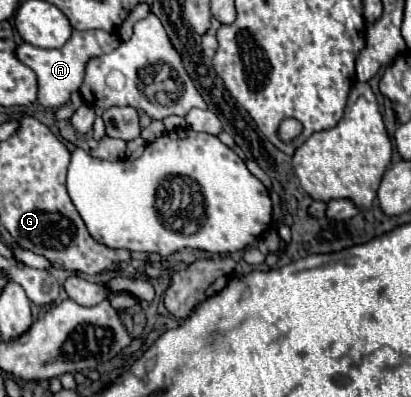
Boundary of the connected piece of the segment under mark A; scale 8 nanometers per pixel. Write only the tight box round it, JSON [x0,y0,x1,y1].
[17,30,121,108]

